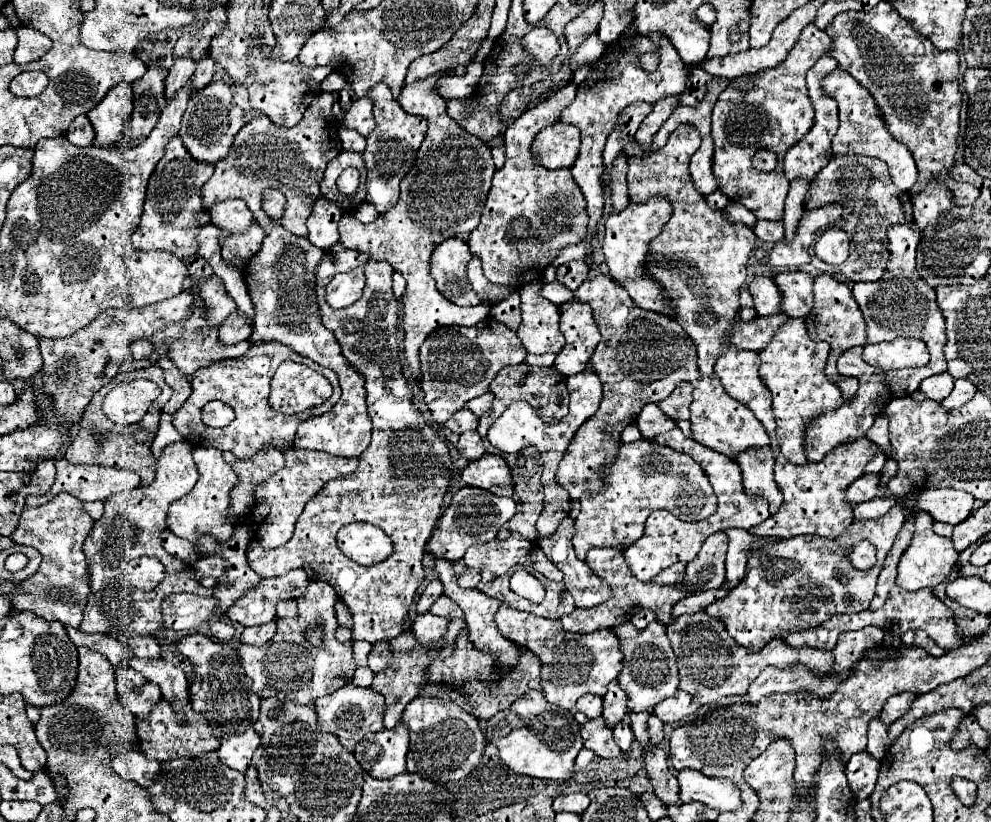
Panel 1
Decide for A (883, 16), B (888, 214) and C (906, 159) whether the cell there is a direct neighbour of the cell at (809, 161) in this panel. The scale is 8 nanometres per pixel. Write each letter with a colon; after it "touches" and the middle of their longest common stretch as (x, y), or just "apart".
A: touches (833, 58)
B: touches (822, 168)
C: touches (836, 110)

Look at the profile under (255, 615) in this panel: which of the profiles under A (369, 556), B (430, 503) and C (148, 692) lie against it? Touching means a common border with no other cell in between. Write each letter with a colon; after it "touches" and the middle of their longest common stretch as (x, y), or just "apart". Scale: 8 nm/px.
A: apart
B: touches (287, 572)
C: apart

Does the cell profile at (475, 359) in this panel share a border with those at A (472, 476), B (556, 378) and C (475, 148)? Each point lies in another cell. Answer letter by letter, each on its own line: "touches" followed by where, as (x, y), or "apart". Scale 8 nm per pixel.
A: apart
B: touches (499, 370)
C: touches (436, 330)

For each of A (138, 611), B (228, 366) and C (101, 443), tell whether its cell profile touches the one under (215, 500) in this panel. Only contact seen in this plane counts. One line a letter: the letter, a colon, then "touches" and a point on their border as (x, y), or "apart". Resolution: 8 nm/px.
A: touches (189, 491)
B: touches (209, 446)
C: apart

